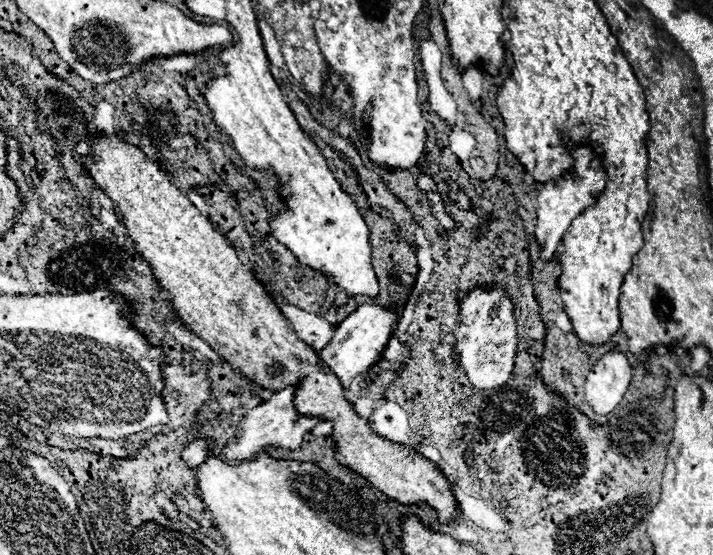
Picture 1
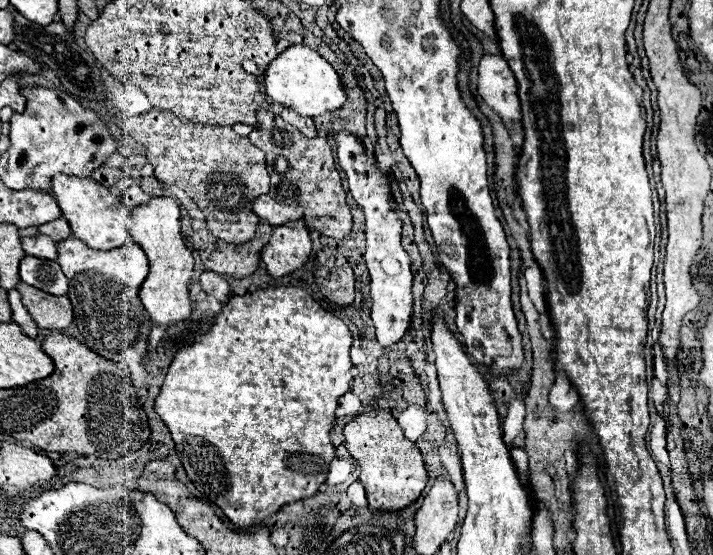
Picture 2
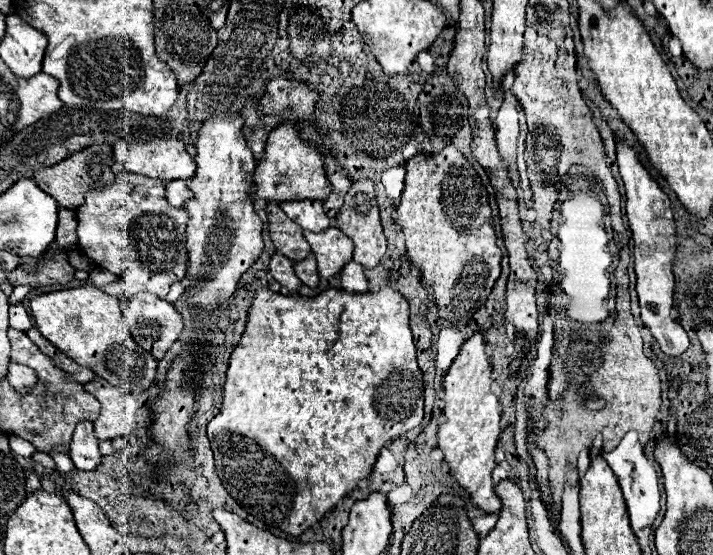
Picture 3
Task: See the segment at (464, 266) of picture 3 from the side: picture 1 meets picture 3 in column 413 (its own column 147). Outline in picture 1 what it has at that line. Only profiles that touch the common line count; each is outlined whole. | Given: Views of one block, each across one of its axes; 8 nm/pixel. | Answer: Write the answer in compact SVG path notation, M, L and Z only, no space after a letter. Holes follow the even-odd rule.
M120 136L92 138L82 160L96 184L118 204L116 212L124 216L128 236L144 254L156 280L170 292L180 320L198 338L202 338L220 358L238 368L248 380L266 390L278 392L298 384L294 394L296 412L334 422L330 436L334 438L336 460L342 466L348 466L400 504L428 504L438 514L440 524L448 524L454 518L456 498L452 484L440 472L438 464L430 462L410 446L378 436L368 420L354 412L354 406L344 396L346 390L340 380L320 362L318 354L296 336L290 322L264 292L262 284L254 278L254 272L242 264L224 234L200 214L180 188L168 182L158 164L148 160L138 146ZM90 154L96 154L100 160L94 164Z

